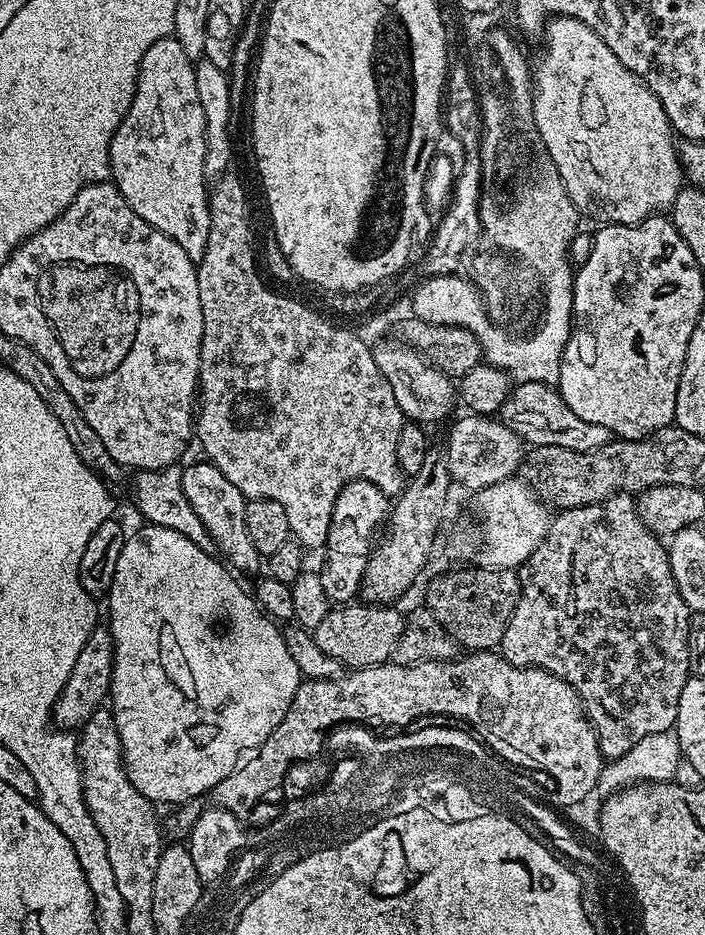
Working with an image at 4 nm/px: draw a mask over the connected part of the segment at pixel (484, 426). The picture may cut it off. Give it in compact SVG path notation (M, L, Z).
M475 414L457 415L451 421L452 429L448 432L448 473L453 481L464 488L479 490L494 486L494 482L513 479L521 471L526 455L525 441L514 434L499 419Z

